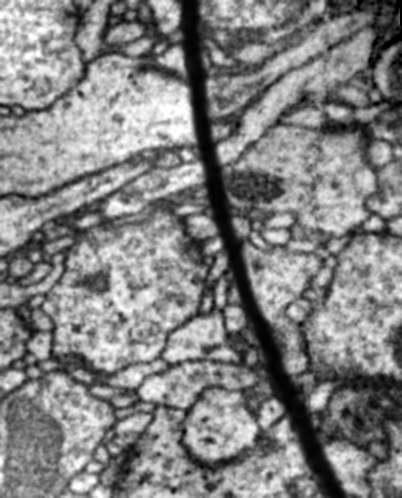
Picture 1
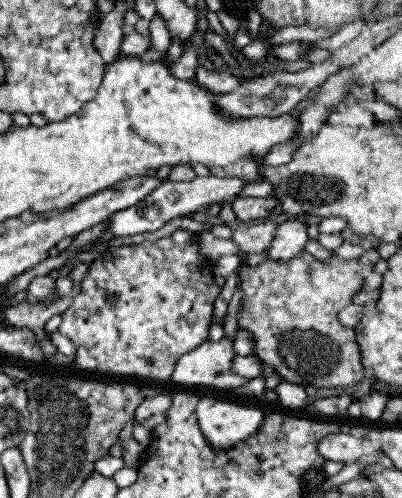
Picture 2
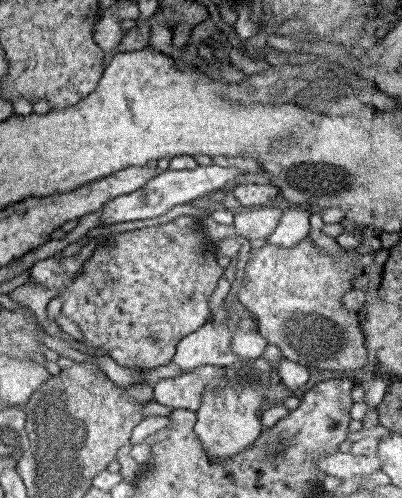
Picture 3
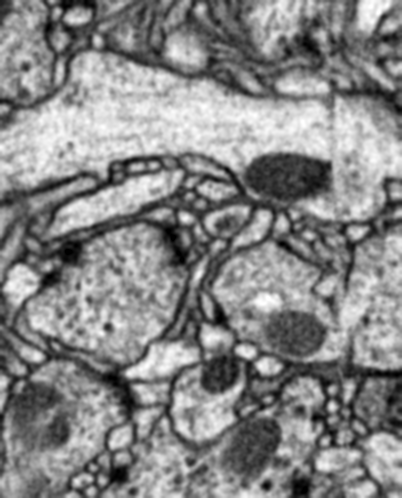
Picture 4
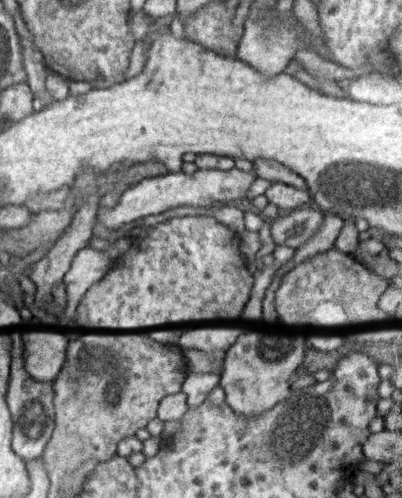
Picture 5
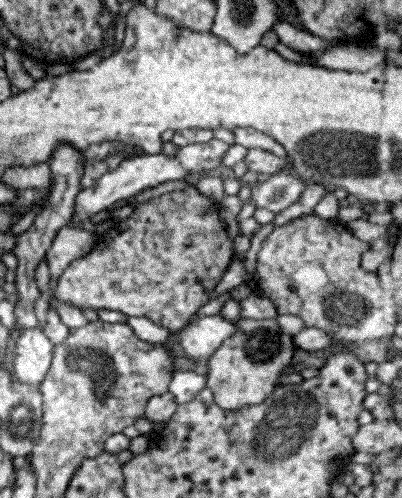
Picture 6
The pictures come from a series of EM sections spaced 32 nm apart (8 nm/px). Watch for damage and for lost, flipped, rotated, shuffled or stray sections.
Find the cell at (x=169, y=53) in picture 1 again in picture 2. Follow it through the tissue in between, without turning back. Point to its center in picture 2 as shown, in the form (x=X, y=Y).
(x=185, y=68)

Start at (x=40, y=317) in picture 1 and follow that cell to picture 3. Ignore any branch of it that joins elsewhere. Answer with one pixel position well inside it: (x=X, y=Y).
(x=69, y=327)

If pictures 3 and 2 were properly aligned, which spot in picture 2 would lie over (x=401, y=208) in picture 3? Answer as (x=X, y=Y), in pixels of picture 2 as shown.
(x=399, y=218)

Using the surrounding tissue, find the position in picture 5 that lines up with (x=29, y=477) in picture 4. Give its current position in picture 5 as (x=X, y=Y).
(x=78, y=445)

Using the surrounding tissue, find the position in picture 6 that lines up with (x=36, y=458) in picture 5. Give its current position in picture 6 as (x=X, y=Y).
(x=25, y=454)

